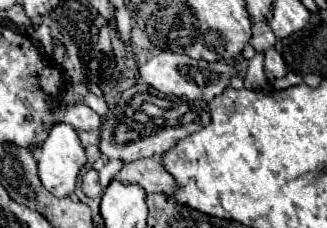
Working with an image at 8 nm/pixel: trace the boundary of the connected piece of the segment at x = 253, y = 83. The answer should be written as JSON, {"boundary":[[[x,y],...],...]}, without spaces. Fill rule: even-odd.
{"boundary":[[[259,53],[249,61],[247,75],[245,75],[245,87],[247,89],[265,89],[267,87],[267,77],[263,73],[263,59],[265,59],[265,55]]]}

